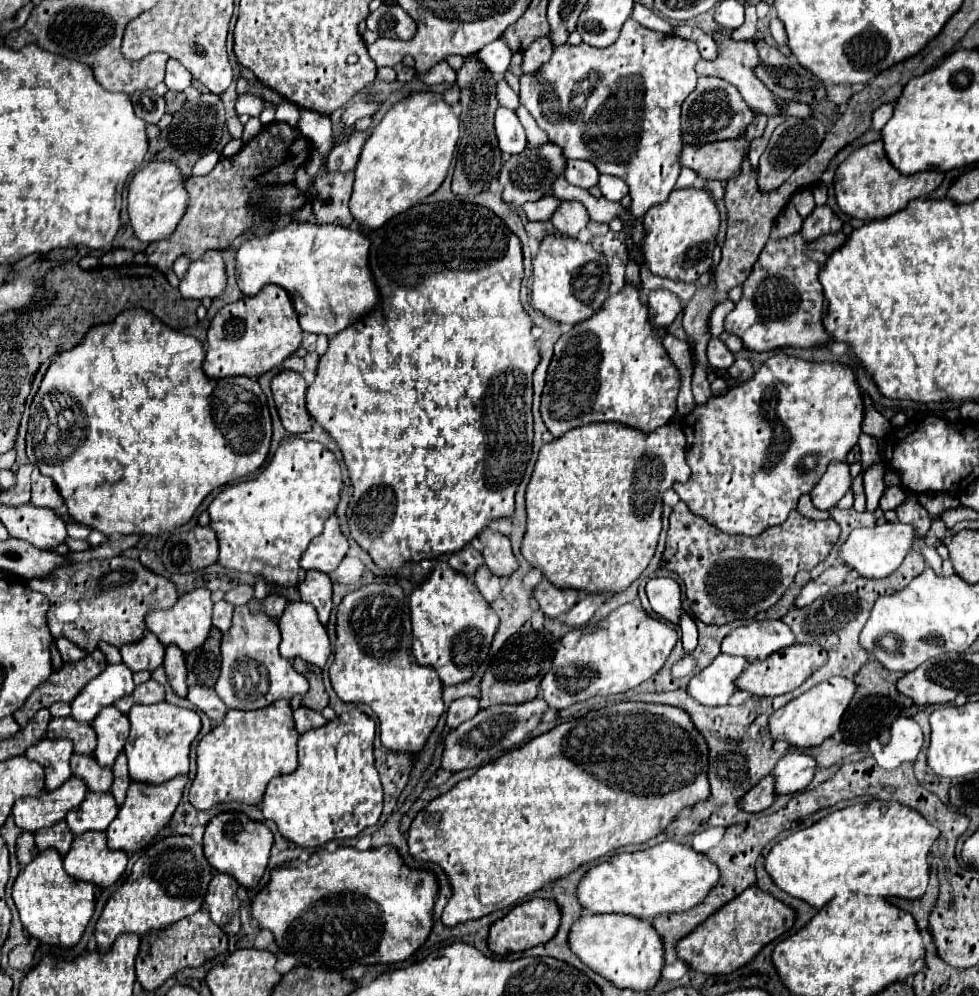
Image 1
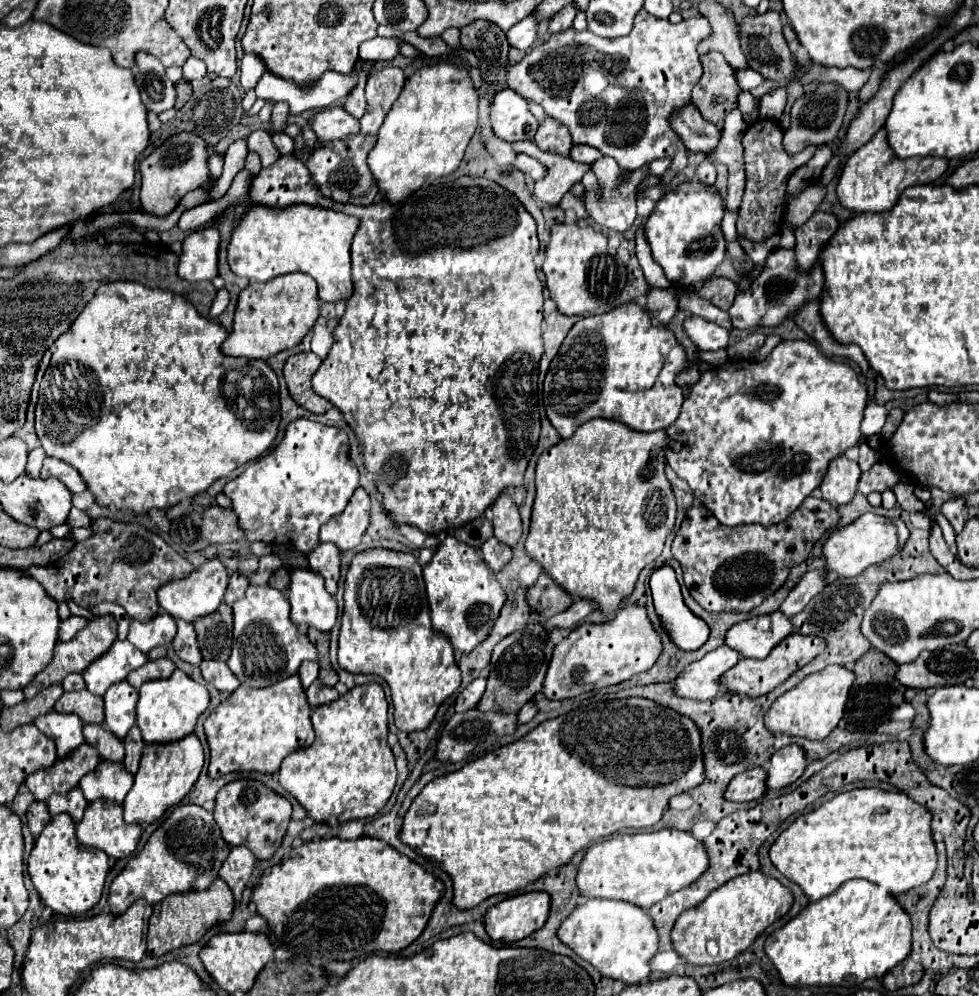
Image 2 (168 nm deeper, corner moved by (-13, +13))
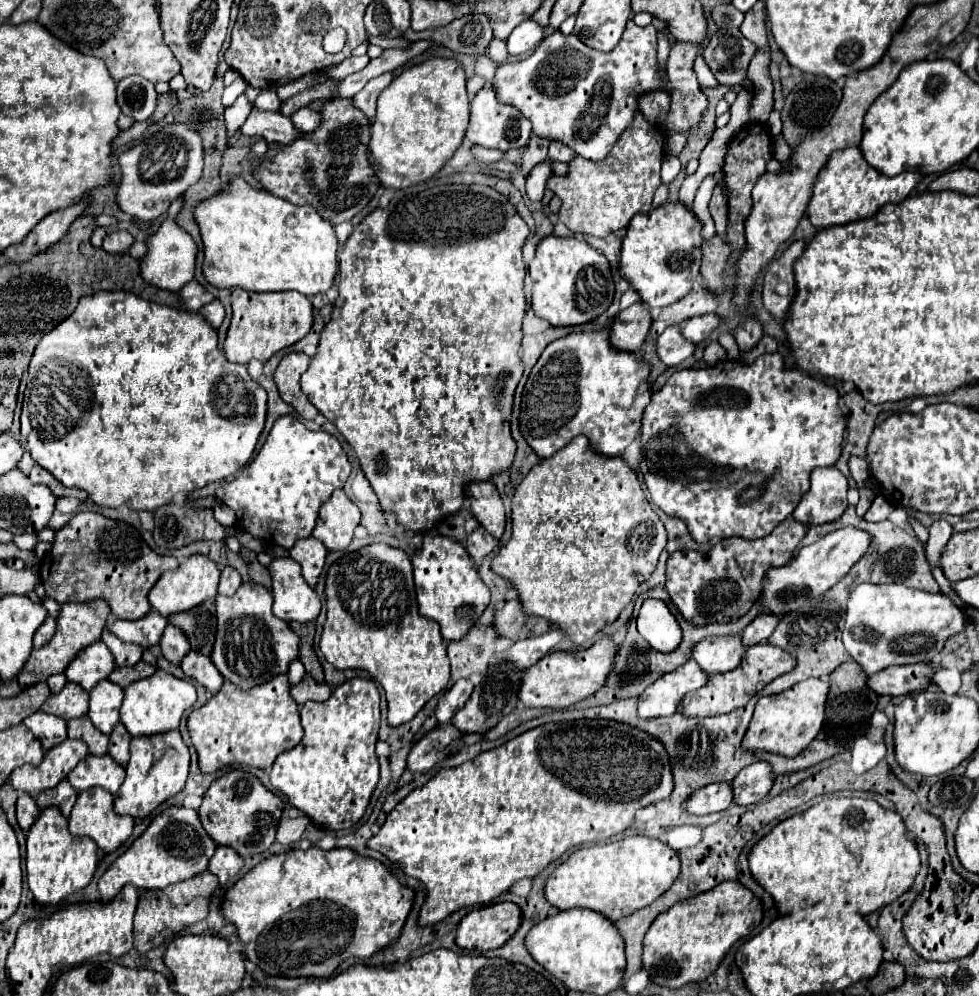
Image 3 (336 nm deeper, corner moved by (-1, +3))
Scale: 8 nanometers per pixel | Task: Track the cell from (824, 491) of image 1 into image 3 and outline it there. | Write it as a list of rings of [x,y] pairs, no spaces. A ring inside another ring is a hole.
[[[836,467],[812,471],[810,489],[792,513],[794,521],[804,525],[824,525],[836,521],[848,507],[846,491],[848,481]]]

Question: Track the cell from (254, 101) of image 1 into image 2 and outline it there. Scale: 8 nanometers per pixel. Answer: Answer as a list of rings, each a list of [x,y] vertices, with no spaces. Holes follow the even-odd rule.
[[[359,59],[352,75],[342,75],[329,70],[324,73],[316,83],[305,87],[300,87],[300,85],[296,85],[294,81],[288,81],[288,79],[280,79],[280,77],[276,77],[274,73],[264,73],[264,77],[260,79],[260,83],[256,85],[254,91],[256,91],[256,97],[260,97],[260,99],[284,101],[284,103],[288,103],[288,105],[290,105],[290,113],[292,113],[292,115],[300,115],[300,113],[304,113],[306,109],[324,108],[346,97],[346,95],[354,89],[356,77],[358,77],[362,71],[362,65],[363,61]]]

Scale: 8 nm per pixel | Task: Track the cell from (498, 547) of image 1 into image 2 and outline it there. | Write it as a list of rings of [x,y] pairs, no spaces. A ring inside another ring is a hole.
[[[502,493],[502,497],[498,497],[496,503],[492,505],[492,525],[494,537],[500,543],[506,543],[510,549],[514,549],[522,535],[522,521],[518,507],[514,505],[508,493]]]

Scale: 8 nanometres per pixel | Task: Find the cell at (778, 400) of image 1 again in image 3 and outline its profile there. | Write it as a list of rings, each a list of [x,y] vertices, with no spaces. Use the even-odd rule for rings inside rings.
[[[770,353],[770,355],[760,355],[752,365],[742,365],[730,359],[724,359],[716,365],[710,367],[700,367],[700,369],[682,369],[676,371],[666,385],[660,391],[654,391],[650,397],[650,403],[642,415],[642,429],[640,429],[640,473],[644,477],[644,485],[650,491],[652,503],[656,503],[668,517],[678,517],[686,523],[692,539],[696,543],[712,543],[720,539],[730,539],[730,537],[764,537],[768,535],[778,523],[788,519],[796,505],[800,503],[800,497],[810,489],[810,473],[816,467],[830,467],[838,461],[840,451],[842,451],[842,435],[846,429],[844,415],[838,407],[838,391],[834,387],[824,385],[822,381],[816,381],[808,373],[802,373],[800,369],[784,369],[784,357],[782,353]]]

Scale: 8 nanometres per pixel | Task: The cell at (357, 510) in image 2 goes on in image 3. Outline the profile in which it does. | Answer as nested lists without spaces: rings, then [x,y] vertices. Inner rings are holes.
[[[336,489],[328,503],[320,507],[320,515],[312,535],[320,539],[328,551],[344,551],[354,535],[354,527],[360,523],[360,509],[346,497],[342,489]]]

